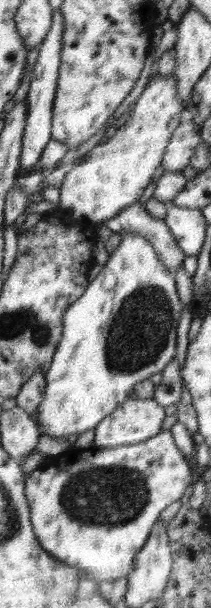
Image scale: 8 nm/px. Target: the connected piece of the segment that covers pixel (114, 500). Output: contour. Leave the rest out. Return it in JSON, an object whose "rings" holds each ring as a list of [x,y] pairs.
{"rings":[[[169,430],[135,444],[102,449],[73,447],[24,476],[30,521],[43,550],[69,566],[86,571],[97,582],[126,577],[134,569],[136,554],[145,546],[161,512],[185,494],[193,479],[190,465]]]}

